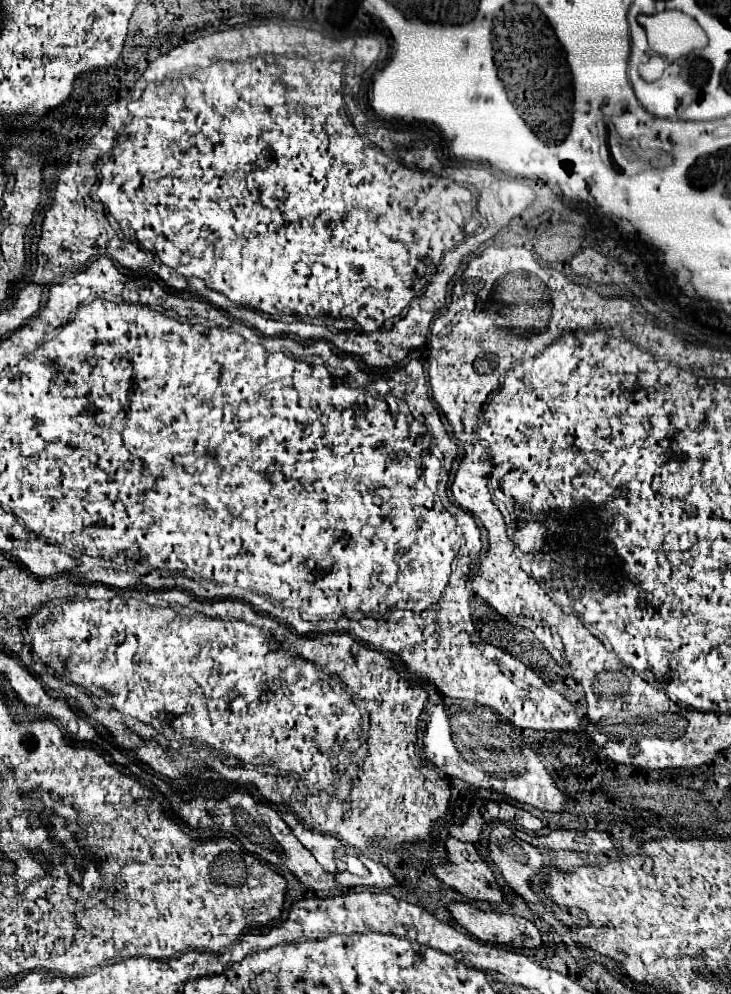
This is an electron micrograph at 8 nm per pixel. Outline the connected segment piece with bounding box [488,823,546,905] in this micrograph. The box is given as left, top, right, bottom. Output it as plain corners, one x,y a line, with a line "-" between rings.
494,825
488,841
490,859
502,871
508,885
524,897
528,905
546,905
540,897
532,891
532,875
540,873
544,867
544,857
540,851
526,841
520,841
506,825

